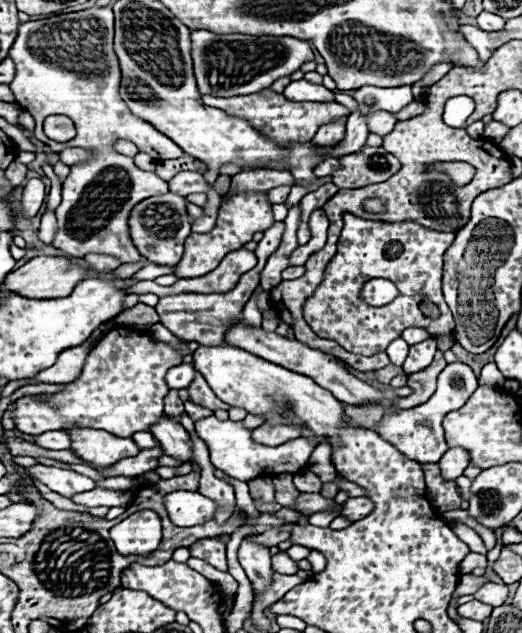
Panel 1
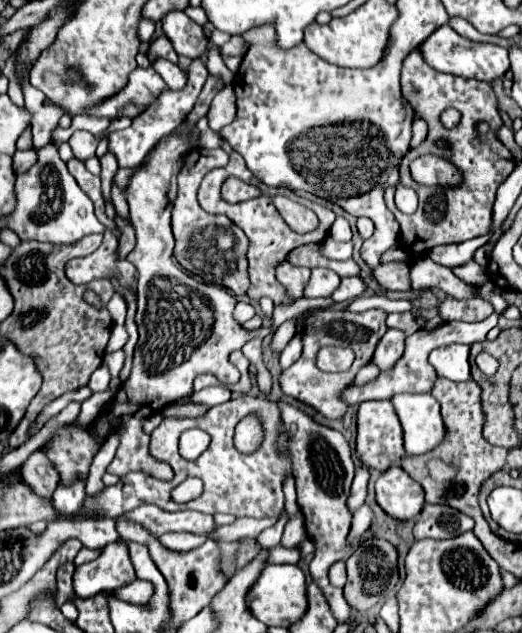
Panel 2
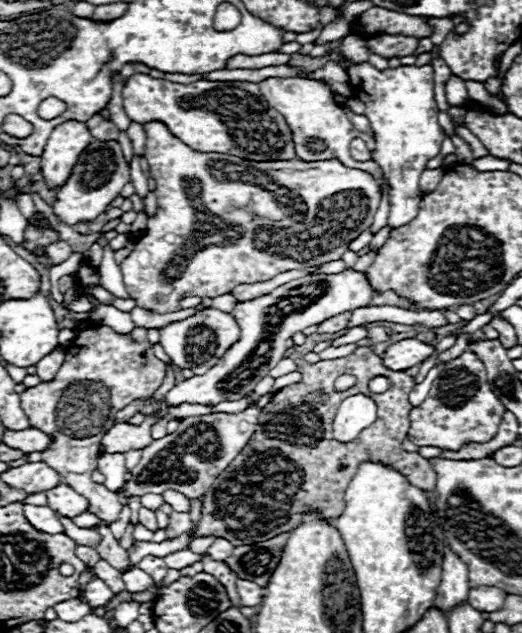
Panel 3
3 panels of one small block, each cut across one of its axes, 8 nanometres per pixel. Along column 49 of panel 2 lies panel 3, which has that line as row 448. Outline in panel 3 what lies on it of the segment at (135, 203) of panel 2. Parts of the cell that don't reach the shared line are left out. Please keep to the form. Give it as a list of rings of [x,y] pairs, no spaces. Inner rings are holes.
[[[466,350],[444,366],[440,376],[432,382],[426,400],[412,408],[408,438],[418,446],[438,446],[442,450],[458,450],[466,442],[482,444],[498,434],[504,412],[504,406],[490,390],[482,360]]]

